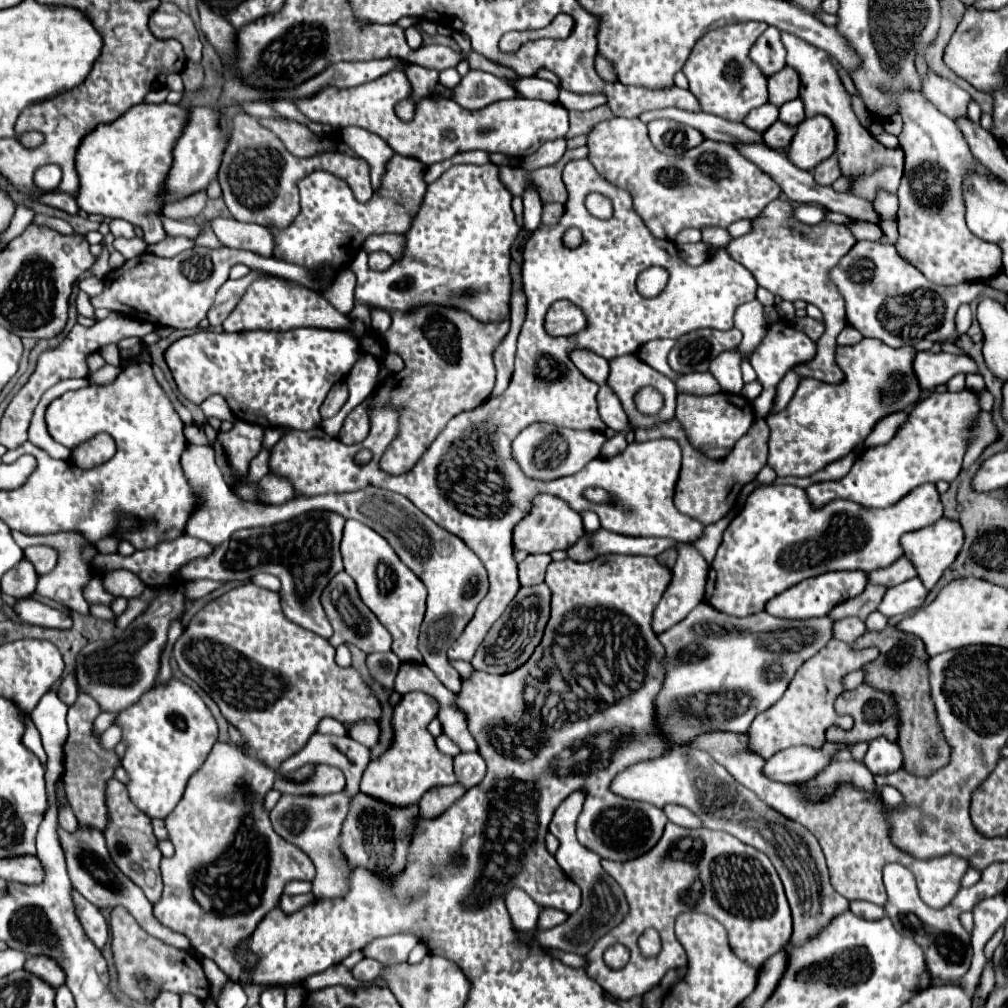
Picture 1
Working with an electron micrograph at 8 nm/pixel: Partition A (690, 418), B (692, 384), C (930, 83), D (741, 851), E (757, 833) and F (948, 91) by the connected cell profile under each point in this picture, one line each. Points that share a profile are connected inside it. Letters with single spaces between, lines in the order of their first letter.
A
B
C F
D
E

